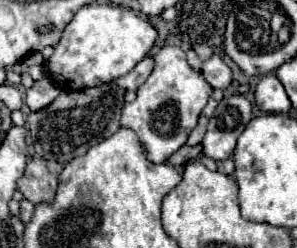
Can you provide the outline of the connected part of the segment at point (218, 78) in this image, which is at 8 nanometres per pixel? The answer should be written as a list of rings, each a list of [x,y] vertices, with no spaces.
[[[212,55],[210,59],[206,59],[200,71],[202,71],[204,79],[214,89],[226,89],[232,83],[232,71],[230,71],[230,67],[218,55]]]

